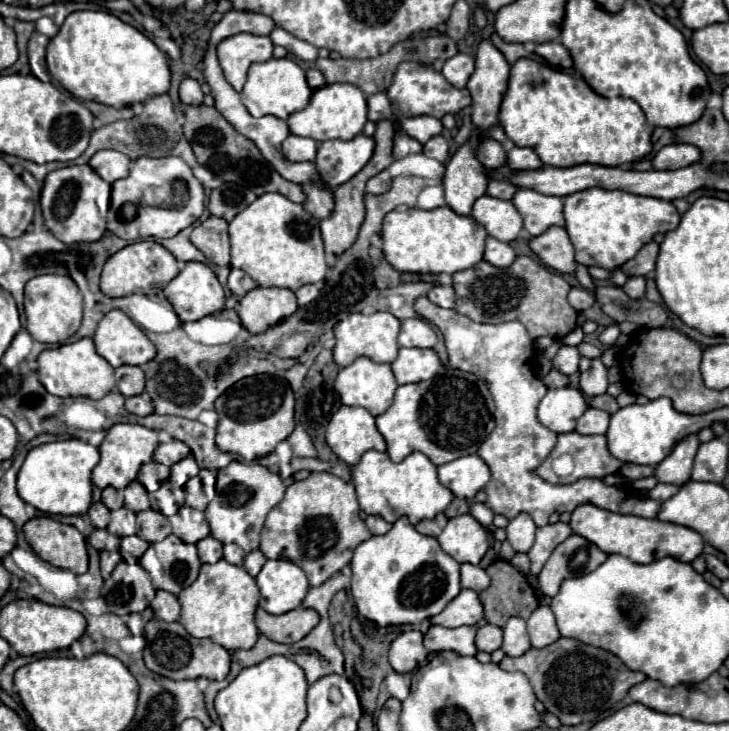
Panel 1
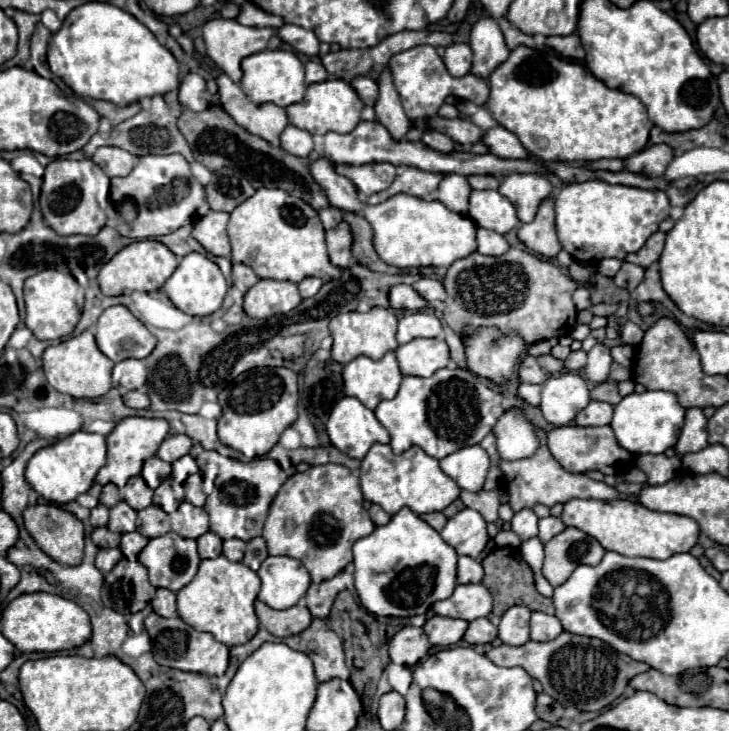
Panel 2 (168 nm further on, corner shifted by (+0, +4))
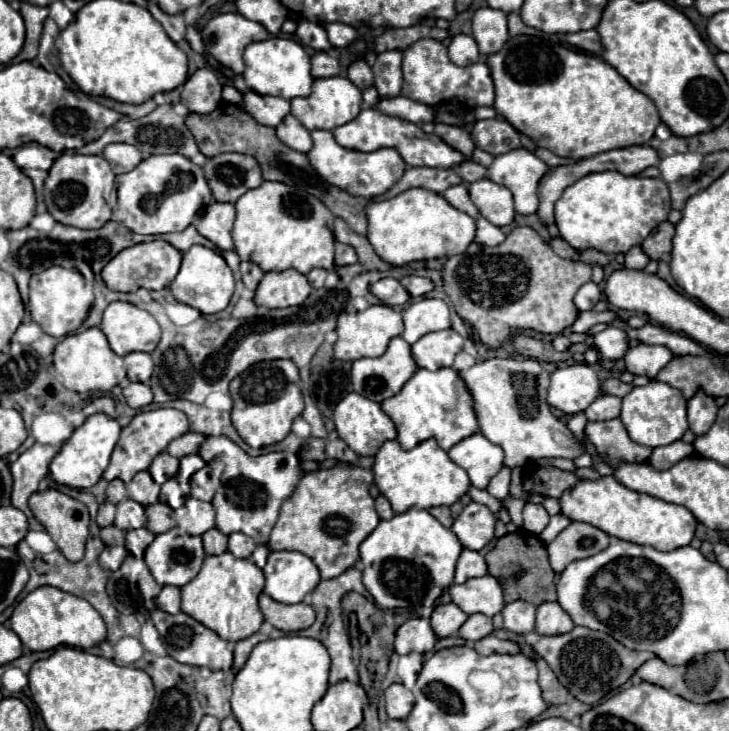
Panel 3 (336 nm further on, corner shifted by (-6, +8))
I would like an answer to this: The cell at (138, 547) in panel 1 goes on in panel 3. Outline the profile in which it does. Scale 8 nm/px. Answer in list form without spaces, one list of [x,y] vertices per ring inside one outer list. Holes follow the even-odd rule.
[[[147,528],[129,530],[127,532],[127,550],[135,558],[143,558],[143,550],[151,544],[151,538],[155,538],[155,534],[151,530],[147,530]]]

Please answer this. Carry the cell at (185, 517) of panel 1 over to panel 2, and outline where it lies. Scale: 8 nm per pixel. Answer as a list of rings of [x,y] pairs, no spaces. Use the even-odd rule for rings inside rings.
[[[181,502],[181,506],[169,514],[171,530],[181,534],[183,538],[199,538],[209,532],[209,516],[203,508],[197,508],[189,502]]]

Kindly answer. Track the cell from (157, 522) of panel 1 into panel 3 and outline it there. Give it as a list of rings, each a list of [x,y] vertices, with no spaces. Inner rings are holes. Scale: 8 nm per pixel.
[[[155,502],[145,508],[147,514],[147,528],[153,534],[161,534],[163,530],[171,530],[175,526],[175,512],[169,504]]]

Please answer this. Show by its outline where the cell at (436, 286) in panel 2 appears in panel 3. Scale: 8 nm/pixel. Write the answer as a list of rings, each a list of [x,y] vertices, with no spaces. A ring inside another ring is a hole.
[[[421,276],[401,278],[401,284],[405,286],[405,290],[407,290],[413,298],[425,296],[425,294],[429,294],[429,292],[435,288],[435,284],[433,284],[429,278],[421,278]]]

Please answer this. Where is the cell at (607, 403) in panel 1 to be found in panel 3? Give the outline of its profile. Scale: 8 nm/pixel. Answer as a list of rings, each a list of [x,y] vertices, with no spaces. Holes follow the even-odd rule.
[[[609,378],[609,380],[605,380],[603,384],[601,384],[601,390],[605,392],[605,394],[613,394],[613,396],[619,396],[619,398],[623,398],[623,396],[627,396],[629,392],[631,392],[631,384],[625,384],[625,382],[621,382],[619,378]]]

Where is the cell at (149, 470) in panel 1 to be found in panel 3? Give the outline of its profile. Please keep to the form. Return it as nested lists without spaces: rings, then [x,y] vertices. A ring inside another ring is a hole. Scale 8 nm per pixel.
[[[161,452],[149,466],[149,474],[157,484],[163,484],[167,478],[173,478],[179,470],[179,460],[169,456],[167,452]]]

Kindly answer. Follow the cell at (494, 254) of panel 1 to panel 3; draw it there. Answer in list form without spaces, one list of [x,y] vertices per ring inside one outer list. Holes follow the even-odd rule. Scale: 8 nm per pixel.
[[[477,216],[477,236],[475,236],[475,242],[483,244],[483,246],[499,246],[499,242],[503,242],[503,238],[507,238],[507,236],[501,232],[501,228],[493,226],[483,216]]]

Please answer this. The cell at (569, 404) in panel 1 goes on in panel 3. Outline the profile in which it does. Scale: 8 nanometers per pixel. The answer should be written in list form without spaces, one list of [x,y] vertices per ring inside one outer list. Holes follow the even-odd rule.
[[[587,364],[561,366],[551,374],[551,386],[547,402],[563,414],[583,412],[599,394],[599,378]]]

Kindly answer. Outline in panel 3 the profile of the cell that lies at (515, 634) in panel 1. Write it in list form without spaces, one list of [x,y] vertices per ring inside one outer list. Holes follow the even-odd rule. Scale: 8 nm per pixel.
[[[523,600],[505,604],[503,620],[505,620],[505,630],[515,634],[529,634],[535,628],[535,606]]]

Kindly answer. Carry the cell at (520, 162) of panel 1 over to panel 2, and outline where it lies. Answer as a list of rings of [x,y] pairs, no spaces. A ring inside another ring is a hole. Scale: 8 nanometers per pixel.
[[[493,126],[493,128],[485,130],[483,144],[489,148],[491,154],[495,154],[503,160],[521,160],[521,158],[529,156],[529,152],[523,148],[519,138],[503,126]]]

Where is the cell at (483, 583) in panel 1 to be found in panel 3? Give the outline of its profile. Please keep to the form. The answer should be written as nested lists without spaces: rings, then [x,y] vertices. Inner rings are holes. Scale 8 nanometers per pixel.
[[[463,548],[459,560],[457,560],[457,570],[455,570],[455,584],[463,584],[471,578],[479,578],[487,574],[487,564],[481,552],[467,550]]]

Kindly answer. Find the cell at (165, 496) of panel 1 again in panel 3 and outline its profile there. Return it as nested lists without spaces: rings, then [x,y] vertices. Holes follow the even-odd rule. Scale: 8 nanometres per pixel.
[[[169,478],[169,480],[161,486],[159,500],[161,500],[161,502],[167,502],[173,510],[179,508],[179,506],[183,506],[187,497],[188,496],[183,494],[183,490],[181,490],[181,486],[177,484],[175,478]]]

